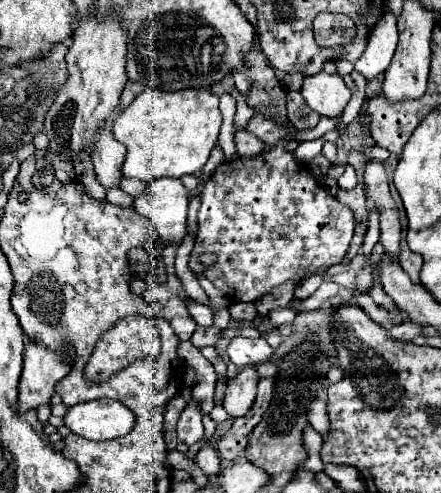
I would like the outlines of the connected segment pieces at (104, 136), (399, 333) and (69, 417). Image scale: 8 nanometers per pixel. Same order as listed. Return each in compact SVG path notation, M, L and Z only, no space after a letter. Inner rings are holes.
M105 122L105 126L97 134L97 148L91 158L97 180L103 188L119 188L119 182L123 178L121 174L123 158L125 158L123 146L113 138L111 122Z
M413 322L402 323L388 329L387 338L399 341L412 341L415 337L421 336L421 326Z
M91 400L71 406L63 422L73 434L99 442L127 434L135 424L135 414L115 400Z

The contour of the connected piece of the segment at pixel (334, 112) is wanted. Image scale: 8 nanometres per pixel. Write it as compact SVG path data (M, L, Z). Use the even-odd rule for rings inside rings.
M317 74L305 78L301 94L309 108L337 122L341 122L343 110L351 100L351 90L343 84L339 74Z

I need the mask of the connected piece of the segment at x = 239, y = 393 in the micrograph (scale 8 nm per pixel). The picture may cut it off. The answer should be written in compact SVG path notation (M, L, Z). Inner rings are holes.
M251 366L243 368L233 380L227 382L223 408L227 410L227 414L231 418L239 418L239 416L247 414L247 410L255 402L257 384L259 384L259 374Z

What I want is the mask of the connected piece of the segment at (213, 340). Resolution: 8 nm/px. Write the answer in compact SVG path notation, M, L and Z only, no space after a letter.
M197 326L195 334L193 334L193 338L191 338L191 344L193 344L195 348L217 346L221 338L223 338L223 336L221 336L221 330L219 330L217 326L213 326L213 328L201 328L201 326Z

